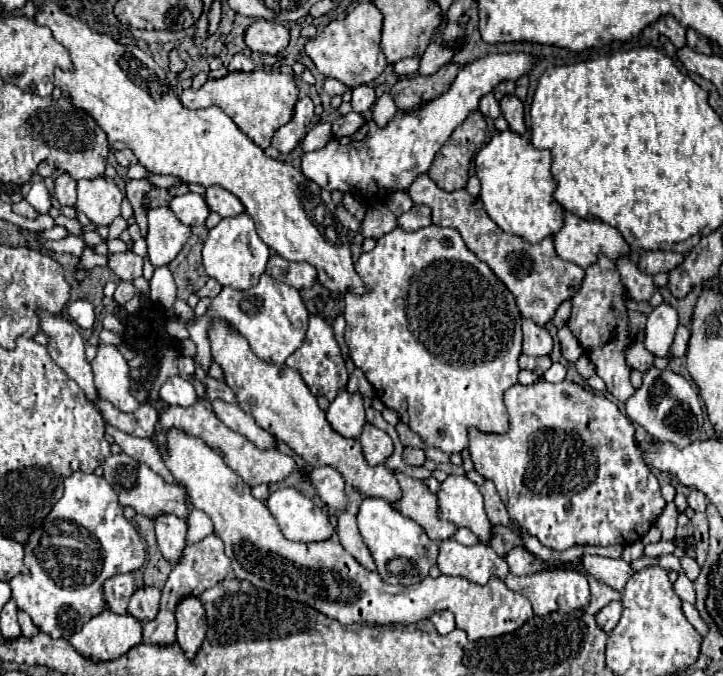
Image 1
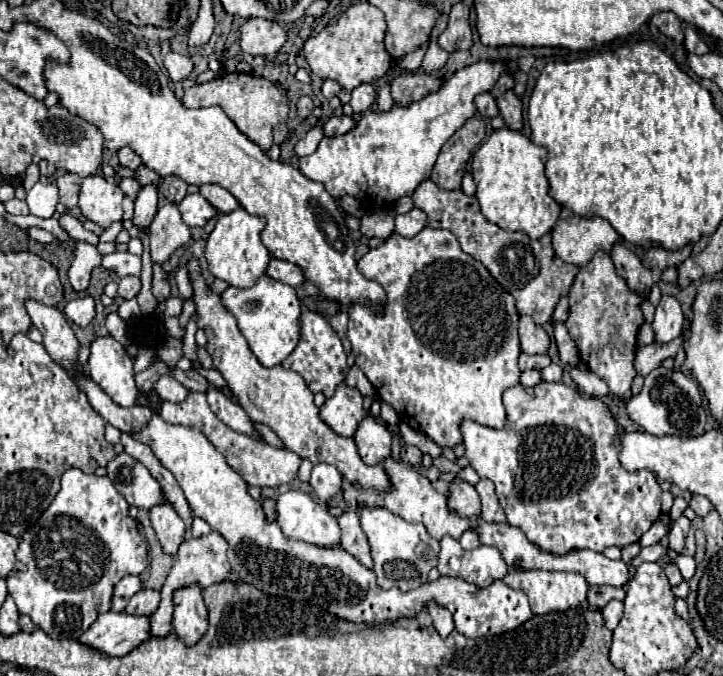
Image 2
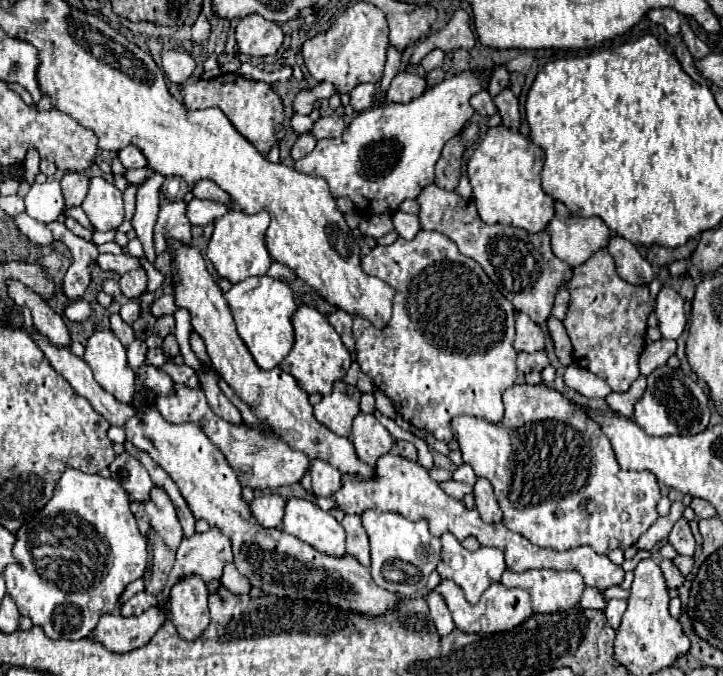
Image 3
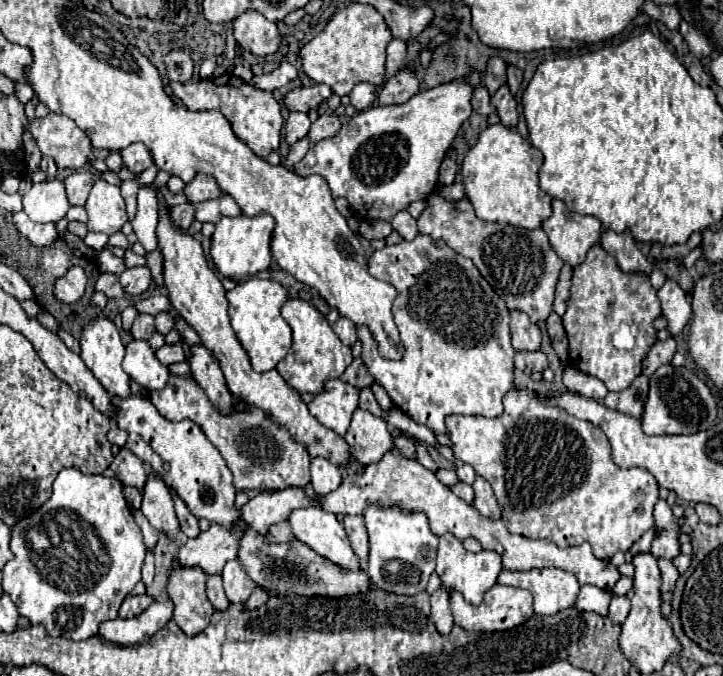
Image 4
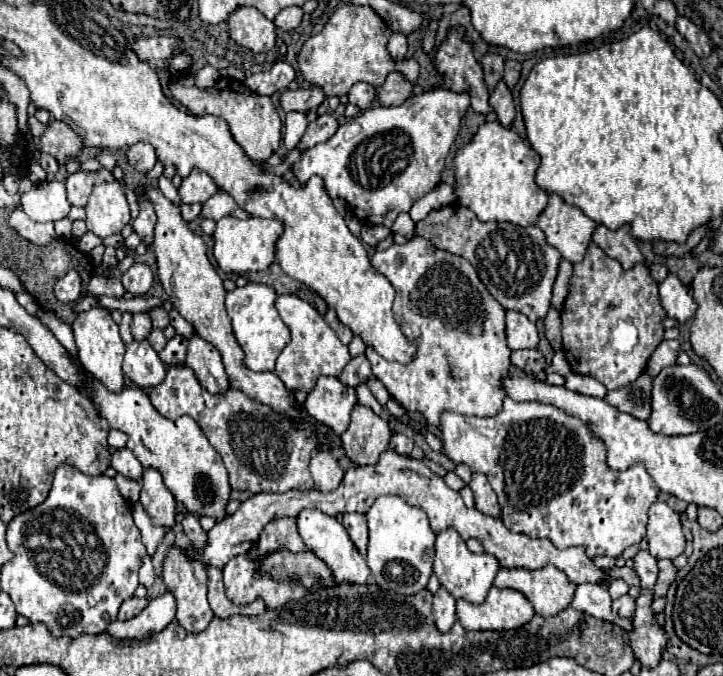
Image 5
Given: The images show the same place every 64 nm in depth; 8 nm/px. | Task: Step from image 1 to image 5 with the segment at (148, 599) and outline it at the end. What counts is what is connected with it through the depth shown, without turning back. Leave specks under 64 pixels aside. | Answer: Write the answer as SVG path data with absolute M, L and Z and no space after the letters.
M136 596L128 598L128 600L120 606L118 620L130 620L132 616L140 614L140 612L146 608L146 604L148 604L148 598L136 598Z

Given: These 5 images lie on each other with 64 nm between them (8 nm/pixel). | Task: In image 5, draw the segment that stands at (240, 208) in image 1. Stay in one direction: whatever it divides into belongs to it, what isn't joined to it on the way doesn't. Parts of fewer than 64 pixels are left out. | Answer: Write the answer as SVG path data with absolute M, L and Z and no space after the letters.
M194 170L188 178L182 180L182 186L178 188L178 194L184 204L194 204L194 202L202 204L216 192L218 192L216 182L202 170Z

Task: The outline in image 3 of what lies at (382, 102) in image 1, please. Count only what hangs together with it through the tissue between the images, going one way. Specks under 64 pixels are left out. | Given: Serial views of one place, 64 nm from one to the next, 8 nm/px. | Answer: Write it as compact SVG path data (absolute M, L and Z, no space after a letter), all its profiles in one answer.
M390 48L388 50L388 60L386 60L386 68L384 68L384 76L382 76L382 80L380 80L380 90L382 90L382 102L386 102L386 90L388 90L388 86L390 86L390 82L392 82L392 78L400 72L400 58L402 58L402 52L398 52L396 48Z

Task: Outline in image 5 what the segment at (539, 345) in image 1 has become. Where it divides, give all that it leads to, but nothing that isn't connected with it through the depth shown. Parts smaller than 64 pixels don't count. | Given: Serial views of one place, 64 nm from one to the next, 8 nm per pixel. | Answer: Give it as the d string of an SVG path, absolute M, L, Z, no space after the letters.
M506 312L506 334L512 350L538 346L538 328L520 312Z

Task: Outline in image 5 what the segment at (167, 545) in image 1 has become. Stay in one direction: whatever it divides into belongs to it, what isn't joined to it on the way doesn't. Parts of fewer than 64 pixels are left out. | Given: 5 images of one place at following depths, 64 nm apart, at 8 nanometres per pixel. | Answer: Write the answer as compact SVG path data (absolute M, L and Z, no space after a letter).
M154 468L146 470L142 476L140 504L152 518L154 526L172 528L176 524L176 500L172 492L166 488L160 472Z

